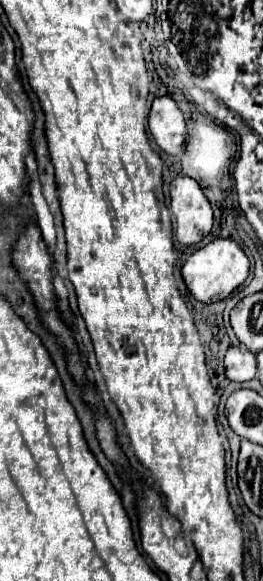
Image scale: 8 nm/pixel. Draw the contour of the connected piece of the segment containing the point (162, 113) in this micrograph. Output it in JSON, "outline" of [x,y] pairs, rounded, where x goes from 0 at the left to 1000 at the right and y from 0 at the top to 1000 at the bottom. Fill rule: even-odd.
{"outline":[[[593,167],[570,188],[570,229],[639,267],[684,267],[707,253],[707,212],[700,198],[677,188],[654,167]]]}

